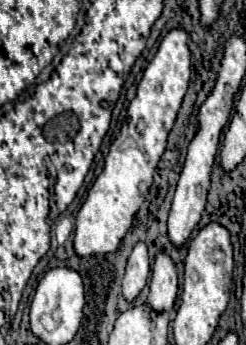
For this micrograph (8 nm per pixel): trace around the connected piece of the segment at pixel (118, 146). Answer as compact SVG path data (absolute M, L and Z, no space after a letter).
M183 28L169 30L157 48L157 54L143 72L135 98L127 108L127 124L121 126L119 136L111 144L103 172L93 182L87 200L77 212L73 244L79 256L115 252L123 236L129 232L131 222L141 208L149 186L153 184L155 166L165 152L167 136L175 124L181 100L187 92L191 76L189 58L191 52L187 48L187 32Z

